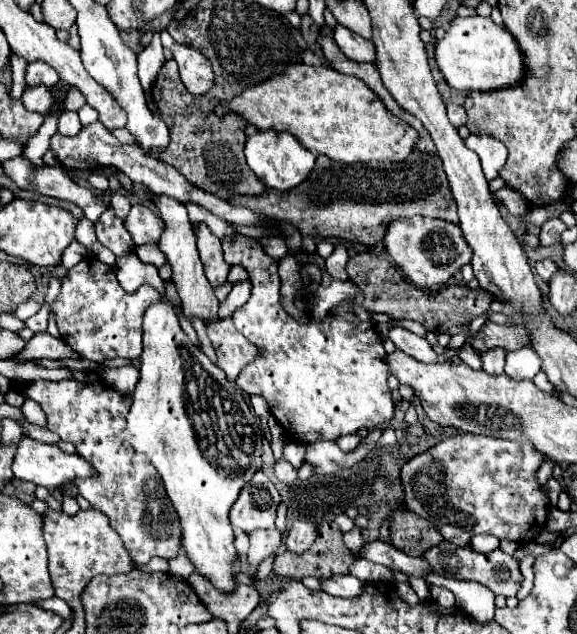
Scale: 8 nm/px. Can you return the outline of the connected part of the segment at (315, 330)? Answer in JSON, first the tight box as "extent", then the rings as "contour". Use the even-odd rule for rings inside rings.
{"extent":[223,234,395,444],"contour":[[[241,234],[223,238],[223,254],[229,264],[245,266],[253,284],[251,298],[239,310],[233,312],[233,324],[249,342],[261,346],[263,350],[261,356],[249,366],[245,366],[243,372],[237,376],[237,386],[247,394],[263,396],[279,424],[291,434],[293,440],[303,444],[313,444],[319,440],[335,442],[337,436],[353,434],[361,428],[387,428],[395,416],[395,404],[387,386],[389,366],[387,362],[383,362],[387,352],[375,326],[369,322],[361,322],[351,312],[353,302],[345,300],[339,306],[337,318],[325,318],[325,322],[321,324],[309,322],[307,326],[303,326],[283,310],[279,302],[281,282],[277,276],[277,260],[267,256],[255,240]]]}

